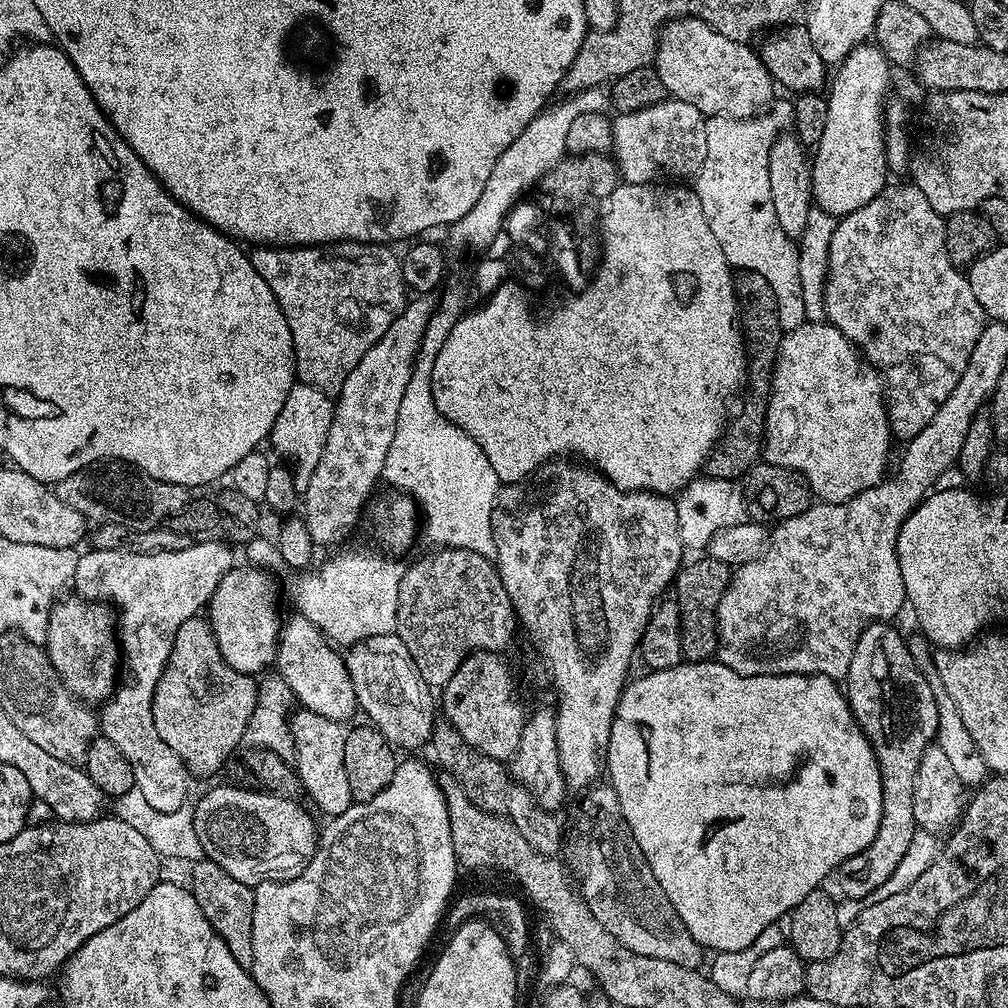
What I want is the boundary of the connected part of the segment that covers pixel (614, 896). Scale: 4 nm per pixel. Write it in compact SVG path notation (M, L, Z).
M597 783L583 796L580 828L588 832L588 857L584 860L584 881L579 881L578 891L594 918L598 918L622 946L630 946L634 954L646 954L646 958L662 958L662 962L678 962L678 966L699 969L704 956L706 960L705 949L700 947L690 930L686 930L686 922L678 918L678 910L674 910L670 898L666 898L666 890L658 886L658 878L654 878L646 854L642 854L638 842L634 842L634 834L630 834L630 826L626 826L622 802L611 783Z

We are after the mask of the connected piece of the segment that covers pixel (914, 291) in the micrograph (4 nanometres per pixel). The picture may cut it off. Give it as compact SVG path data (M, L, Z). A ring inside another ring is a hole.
M911 182L905 184L889 183L866 206L854 210L848 216L839 217L836 229L830 232L830 258L828 259L828 277L824 287L824 315L827 323L834 325L852 344L856 345L861 356L871 367L882 370L882 388L886 393L888 405L888 421L892 427L892 435L897 441L907 442L919 434L938 414L942 402L950 398L950 390L958 386L962 378L962 370L966 370L966 362L970 362L970 354L974 350L974 342L978 342L978 334L983 330L986 317L982 306L978 306L978 298L974 298L974 290L970 290L967 275L961 269L955 268L946 254L946 234L944 233L945 217L930 206L926 194L918 190Z

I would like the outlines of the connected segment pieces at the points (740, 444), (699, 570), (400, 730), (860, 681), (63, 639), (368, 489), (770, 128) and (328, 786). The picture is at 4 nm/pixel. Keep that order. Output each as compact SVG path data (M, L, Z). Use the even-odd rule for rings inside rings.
M741 271L735 277L736 303L738 305L738 323L746 341L748 371L746 373L746 392L748 401L740 408L740 413L731 417L716 447L708 455L702 469L703 475L739 481L761 459L766 429L764 419L768 416L768 398L772 391L772 370L776 366L776 355L780 349L780 340L785 331L778 320L778 301L766 279L760 274Z
M704 554L701 560L689 559L676 573L674 579L674 599L680 607L680 633L682 634L682 654L684 660L695 662L711 660L716 655L716 611L722 594L730 579L729 565L718 562L714 557Z
M395 632L378 634L374 638L360 640L351 645L343 653L346 670L350 674L350 682L354 682L356 703L361 713L368 715L367 723L377 728L397 749L420 748L432 738L432 728L438 719L438 700L433 689L422 678L418 666L414 666L414 658L410 658L410 650L406 650L406 642Z
M873 622L864 629L856 643L854 658L850 658L846 677L852 716L874 750L882 778L882 818L874 842L854 854L854 858L846 858L834 873L839 895L850 900L878 890L906 855L910 838L918 830L914 818L914 774L918 774L918 762L922 762L922 754L938 730L933 681L924 677L925 673L911 657L907 639L900 637L892 626L888 622Z
M61 599L53 603L49 611L46 633L48 660L77 700L103 702L118 687L116 663L122 660L122 648L114 627L114 612L107 603L75 599Z
M420 294L412 298L416 300L409 299L398 318L394 318L394 322L386 330L384 337L374 346L370 346L362 362L358 362L358 366L354 366L354 370L350 370L350 374L346 374L342 382L334 400L332 421L326 434L322 458L318 458L314 474L310 474L302 488L302 519L316 546L338 544L349 534L350 528L360 516L360 510L363 506L365 509L366 503L373 495L372 487L375 486L376 480L378 484L383 477L386 454L394 442L396 433L398 406L402 402L402 394L406 394L406 386L410 384L412 367L416 365L416 356L420 353L420 343L426 334L426 326L432 313L438 308L437 301L431 300L432 298L431 295Z
M761 114L748 120L733 116L709 116L706 126L706 162L694 178L694 191L702 202L702 214L718 240L785 240L786 233L774 218L770 202L770 146L781 131L776 116Z
M305 708L293 711L290 723L294 772L298 777L298 784L304 787L305 794L325 812L325 817L342 814L354 803L350 794L350 781L346 778L345 729L337 721L322 718L322 714L314 714Z

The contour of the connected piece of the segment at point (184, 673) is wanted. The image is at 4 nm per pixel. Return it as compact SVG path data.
M197 614L182 622L182 626L178 626L178 634L172 639L172 649L158 678L152 699L154 726L158 729L162 742L166 742L166 746L170 746L170 750L174 750L178 758L182 758L184 767L193 777L212 776L231 758L232 751L240 743L245 743L248 723L254 714L259 693L257 677L229 666L226 658L222 658L222 650L211 624L203 615Z

